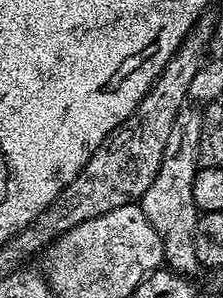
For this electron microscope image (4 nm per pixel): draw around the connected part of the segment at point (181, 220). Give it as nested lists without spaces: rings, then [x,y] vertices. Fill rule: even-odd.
[[[186,104],[178,112],[174,128],[170,128],[158,176],[154,176],[154,184],[146,188],[144,197],[138,203],[164,242],[164,262],[167,269],[185,276],[195,275],[195,270],[201,269],[194,252],[194,228],[198,217],[194,204],[194,176],[200,166],[198,140],[202,140],[202,109],[196,104]]]

